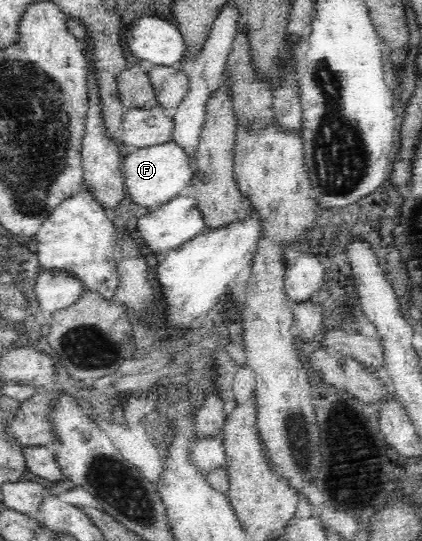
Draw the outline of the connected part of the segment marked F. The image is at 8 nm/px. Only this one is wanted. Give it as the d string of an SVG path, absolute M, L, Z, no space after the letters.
M175 139L155 146L137 148L122 158L125 173L124 189L127 190L135 204L149 210L159 207L162 202L179 196L195 176L194 161L196 157L189 153Z

